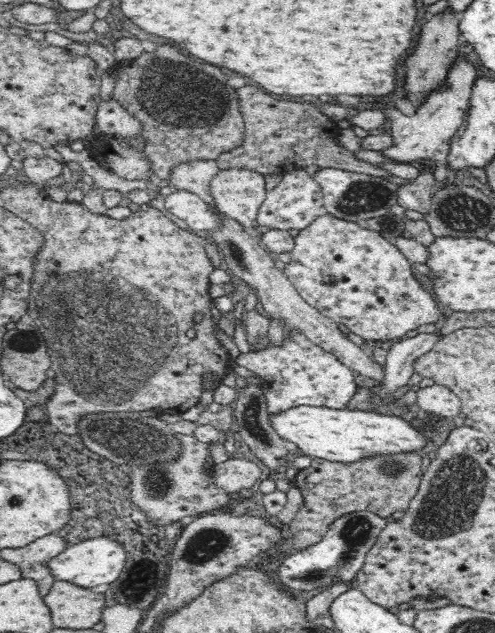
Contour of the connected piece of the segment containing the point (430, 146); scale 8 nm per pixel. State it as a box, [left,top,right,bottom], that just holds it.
[380,53,477,181]

